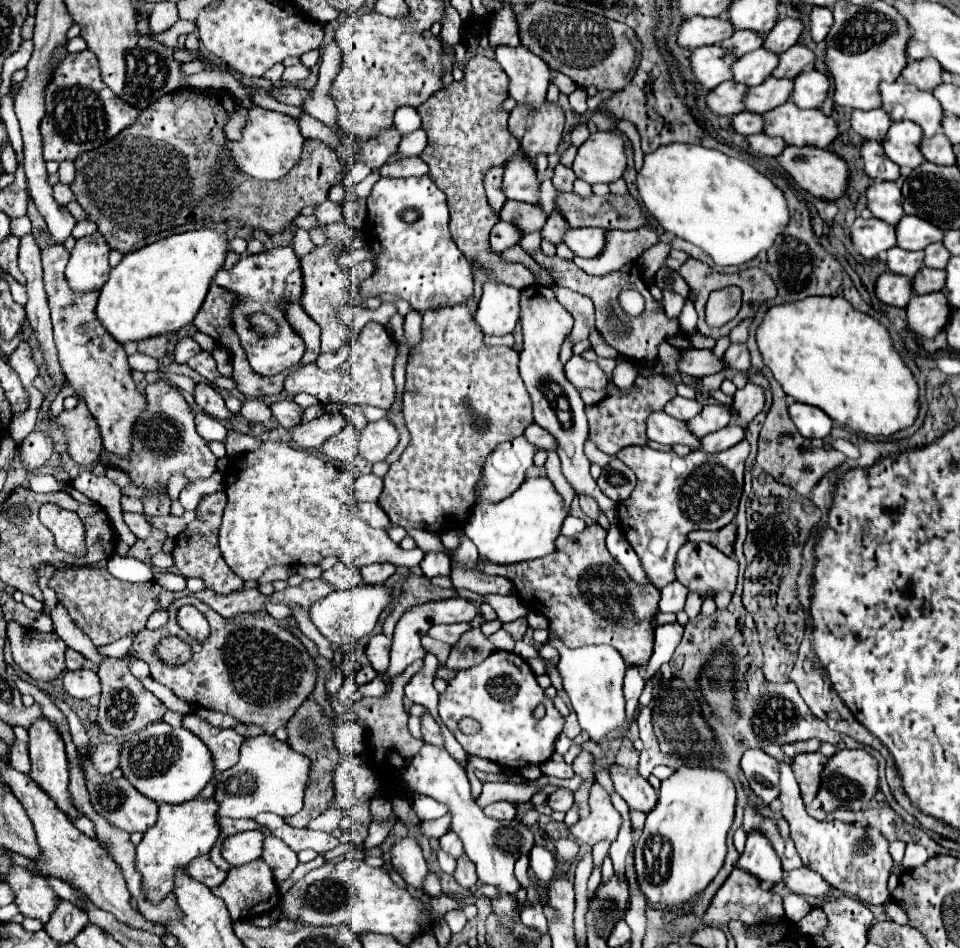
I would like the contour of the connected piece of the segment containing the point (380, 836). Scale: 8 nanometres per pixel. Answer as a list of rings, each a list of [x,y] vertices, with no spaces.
[[[392,819],[390,823],[378,823],[378,821],[372,821],[372,823],[370,823],[370,829],[368,829],[368,837],[364,839],[364,851],[378,847],[378,845],[386,839],[388,831],[392,829],[392,823],[394,823],[394,819]]]

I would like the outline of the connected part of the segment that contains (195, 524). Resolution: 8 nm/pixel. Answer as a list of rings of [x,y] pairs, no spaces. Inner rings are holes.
[[[224,491],[212,493],[202,499],[202,503],[196,509],[196,519],[192,521],[176,539],[176,547],[172,551],[176,569],[188,579],[188,577],[198,577],[204,581],[206,589],[212,589],[216,593],[232,593],[236,589],[242,589],[244,581],[232,573],[232,569],[224,563],[220,549],[218,549],[218,534],[224,508],[226,506],[226,495]]]

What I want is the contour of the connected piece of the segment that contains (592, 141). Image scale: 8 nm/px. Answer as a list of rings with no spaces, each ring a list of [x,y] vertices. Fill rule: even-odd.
[[[596,131],[578,149],[574,159],[574,173],[578,179],[594,183],[612,183],[626,171],[624,135],[612,131]]]

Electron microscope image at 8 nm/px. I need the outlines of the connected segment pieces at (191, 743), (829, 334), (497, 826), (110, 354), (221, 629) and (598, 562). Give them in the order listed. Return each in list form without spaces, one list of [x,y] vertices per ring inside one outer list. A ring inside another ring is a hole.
[[[164,721],[152,723],[134,733],[120,755],[120,769],[124,777],[156,803],[184,803],[198,797],[206,783],[214,777],[214,761],[210,749],[188,729],[170,727]]]
[[[806,297],[788,305],[774,305],[768,309],[762,325],[756,331],[756,341],[764,363],[772,369],[776,381],[786,395],[800,403],[822,409],[836,423],[862,431],[866,435],[894,435],[908,429],[918,417],[918,383],[902,355],[896,351],[888,329],[874,317],[856,311],[852,303],[842,297]]]
[[[424,743],[422,749],[414,755],[412,763],[408,765],[408,769],[404,773],[404,783],[410,791],[434,797],[440,803],[446,803],[450,807],[452,831],[464,843],[464,853],[474,861],[478,879],[488,885],[496,885],[502,891],[500,897],[492,899],[492,911],[502,917],[504,927],[510,927],[512,915],[518,909],[514,893],[520,889],[520,883],[514,877],[514,863],[516,863],[520,851],[534,847],[532,831],[528,831],[528,827],[522,825],[518,819],[496,821],[496,819],[486,817],[484,811],[472,799],[466,769],[444,747]]]
[[[52,245],[42,251],[44,287],[50,299],[54,341],[58,347],[58,355],[62,355],[62,371],[68,377],[70,385],[80,391],[80,397],[86,401],[90,413],[98,421],[104,439],[104,449],[118,457],[128,457],[134,435],[134,423],[144,411],[146,399],[132,381],[124,347],[116,343],[116,339],[112,339],[108,331],[104,331],[100,319],[96,317],[100,291],[96,289],[84,295],[76,295],[76,291],[68,287],[64,275],[68,259],[70,253],[64,245]]]
[[[196,597],[176,599],[168,607],[168,623],[156,631],[140,631],[130,647],[130,655],[142,659],[150,667],[150,677],[166,685],[176,697],[200,705],[204,709],[220,711],[238,717],[246,725],[262,725],[268,735],[286,725],[296,709],[308,699],[316,681],[316,665],[304,645],[284,627],[276,623],[266,611],[240,613],[236,617],[222,617]],[[182,605],[194,605],[210,623],[210,637],[206,641],[192,639],[176,621]],[[176,635],[194,649],[194,657],[182,667],[164,667],[154,657],[154,645],[160,639]]]
[[[594,523],[574,537],[560,535],[556,551],[546,557],[510,565],[480,561],[478,569],[508,577],[524,607],[542,613],[550,621],[552,637],[560,639],[566,647],[606,643],[622,655],[626,665],[642,667],[652,655],[654,615],[658,613],[660,591],[652,583],[634,583],[610,555],[604,539],[606,531]]]

